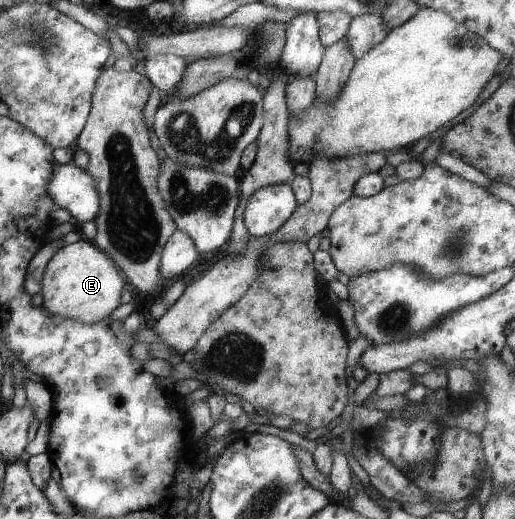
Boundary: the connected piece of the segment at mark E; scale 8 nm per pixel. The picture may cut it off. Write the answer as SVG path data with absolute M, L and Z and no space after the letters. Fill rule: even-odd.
M81 237L79 241L61 248L49 264L39 300L52 314L92 324L118 309L123 285L125 281L118 265L99 246Z

